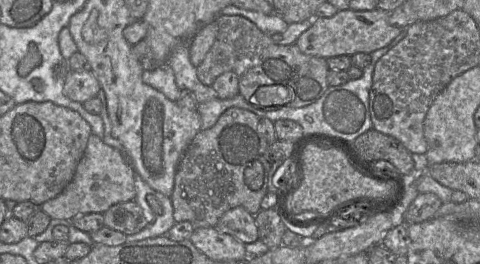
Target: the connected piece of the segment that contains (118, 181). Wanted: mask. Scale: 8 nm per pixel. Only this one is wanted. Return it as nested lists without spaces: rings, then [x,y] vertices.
[[[92,133],[71,182],[59,195],[44,202],[40,208],[51,219],[72,220],[90,213],[103,214],[117,203],[133,201],[135,196],[135,172],[126,165],[117,149]]]

